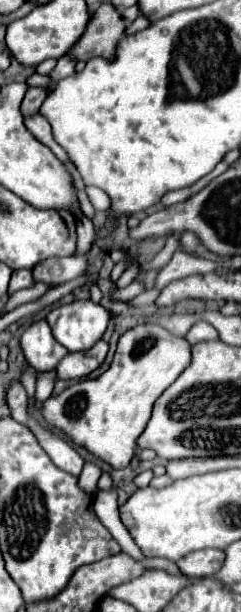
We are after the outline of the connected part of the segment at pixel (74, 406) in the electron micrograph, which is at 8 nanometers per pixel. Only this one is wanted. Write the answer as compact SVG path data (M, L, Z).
M141 324L127 330L117 344L113 364L97 380L73 384L63 394L49 398L39 408L49 426L61 428L113 468L125 468L137 448L137 438L145 430L153 402L191 364L191 344L159 324Z

